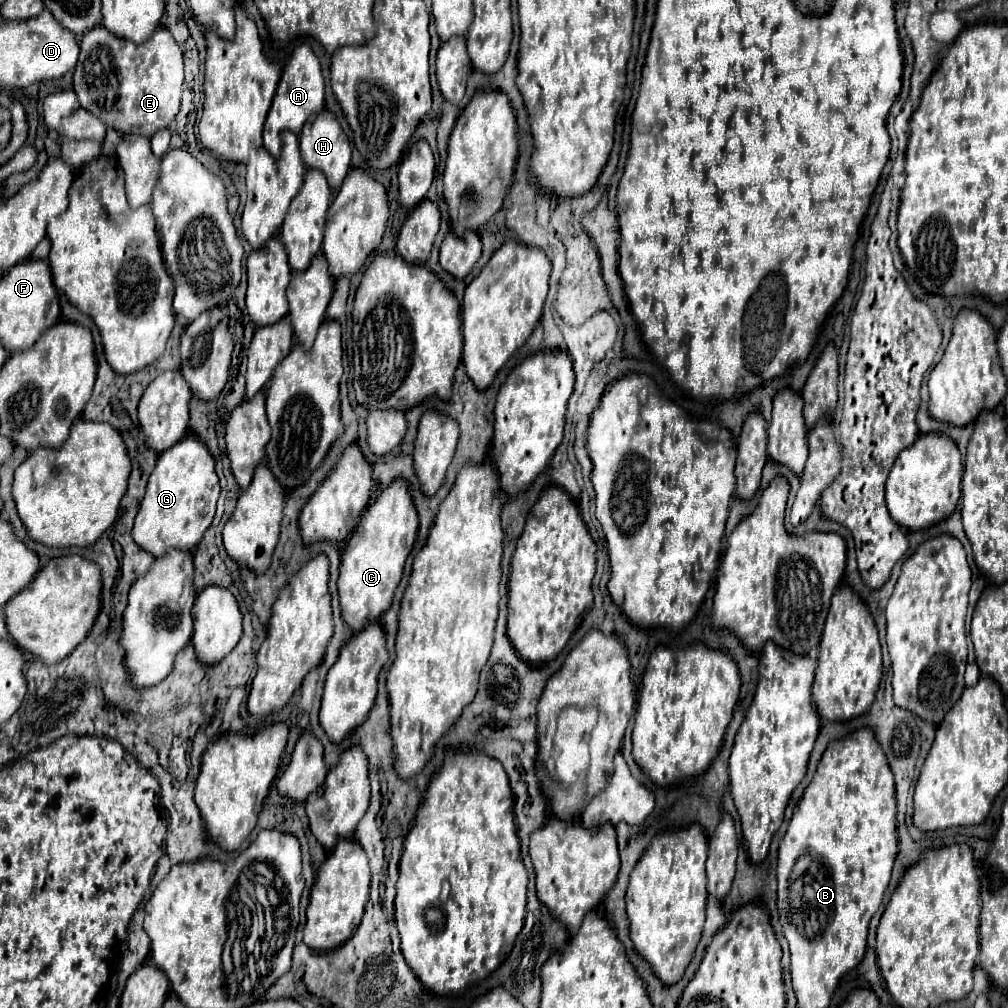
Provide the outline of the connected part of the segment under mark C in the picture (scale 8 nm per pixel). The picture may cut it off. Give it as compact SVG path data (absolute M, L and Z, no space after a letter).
M396 479L396 483L390 483L388 489L384 489L376 497L376 501L366 507L342 549L342 565L338 577L340 609L344 621L354 631L360 631L372 621L378 621L382 613L390 607L392 595L404 571L406 557L414 547L416 531L418 519L410 487L408 483L400 483L400 479Z

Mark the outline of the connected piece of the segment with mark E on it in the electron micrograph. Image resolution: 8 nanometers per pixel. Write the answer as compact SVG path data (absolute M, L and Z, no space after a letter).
M96 25L82 33L80 59L74 69L72 87L80 105L92 111L92 115L96 115L96 119L100 119L106 127L112 127L122 135L152 137L156 131L166 129L174 121L176 113L180 111L182 85L184 85L184 59L170 29L158 27L150 35L150 39L146 39L146 43L140 45L124 37L112 35L104 25Z

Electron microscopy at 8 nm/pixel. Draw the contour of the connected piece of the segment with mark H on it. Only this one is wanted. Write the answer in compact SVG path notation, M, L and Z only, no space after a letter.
M324 107L324 111L320 111L320 115L316 115L316 119L312 119L312 123L308 123L308 127L304 127L304 131L300 133L300 153L302 153L302 159L306 163L306 167L314 167L314 169L320 169L330 187L332 189L338 189L344 181L344 177L348 175L350 171L350 157L352 157L352 147L350 147L350 141L346 137L346 133L342 131L336 115L332 111L328 111Z

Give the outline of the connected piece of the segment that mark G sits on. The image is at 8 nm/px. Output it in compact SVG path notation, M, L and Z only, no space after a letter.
M186 435L180 439L180 443L160 453L148 479L146 495L140 503L132 531L134 541L142 549L150 551L154 557L162 557L172 547L190 551L196 547L196 543L200 543L204 531L212 523L220 495L220 483L214 467L214 457L196 435Z

